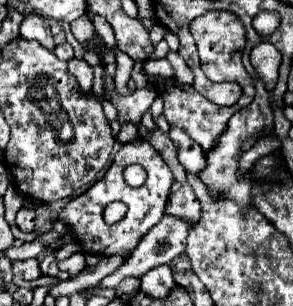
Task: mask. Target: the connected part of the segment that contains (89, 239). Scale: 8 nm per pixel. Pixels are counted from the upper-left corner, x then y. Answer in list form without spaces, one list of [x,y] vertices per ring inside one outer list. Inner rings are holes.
[[[148,140],[128,142],[118,150],[118,154],[114,154],[112,166],[106,172],[106,176],[102,180],[98,180],[96,184],[92,184],[84,194],[70,200],[58,212],[58,222],[64,222],[68,226],[68,232],[72,234],[76,244],[82,248],[82,254],[128,256],[136,248],[136,244],[146,236],[146,232],[152,226],[156,226],[162,220],[162,216],[166,214],[164,210],[166,210],[172,182],[174,182],[174,176],[172,176],[170,168],[166,166],[166,162],[160,158],[160,154],[154,150],[154,146]],[[128,164],[140,164],[146,168],[146,172],[148,172],[146,184],[142,184],[140,188],[126,186],[122,172]],[[110,202],[124,202],[128,206],[126,216],[116,224],[106,224],[102,218],[104,206],[108,206]]]

